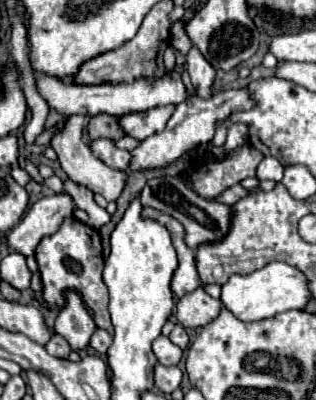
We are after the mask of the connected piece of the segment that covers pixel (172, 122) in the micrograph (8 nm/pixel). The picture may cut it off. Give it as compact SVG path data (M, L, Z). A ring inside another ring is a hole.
M247 87L221 91L221 93L213 95L213 99L201 99L197 95L193 95L193 99L185 99L185 103L177 105L175 113L171 115L171 119L167 121L167 127L161 133L151 135L149 139L143 139L131 151L133 159L129 161L129 169L131 171L167 169L177 159L181 159L187 151L195 149L197 145L203 145L203 143L211 141L213 139L213 127L217 127L217 119L225 119L227 121L233 111L247 111L249 107L253 107L253 97L249 95Z

